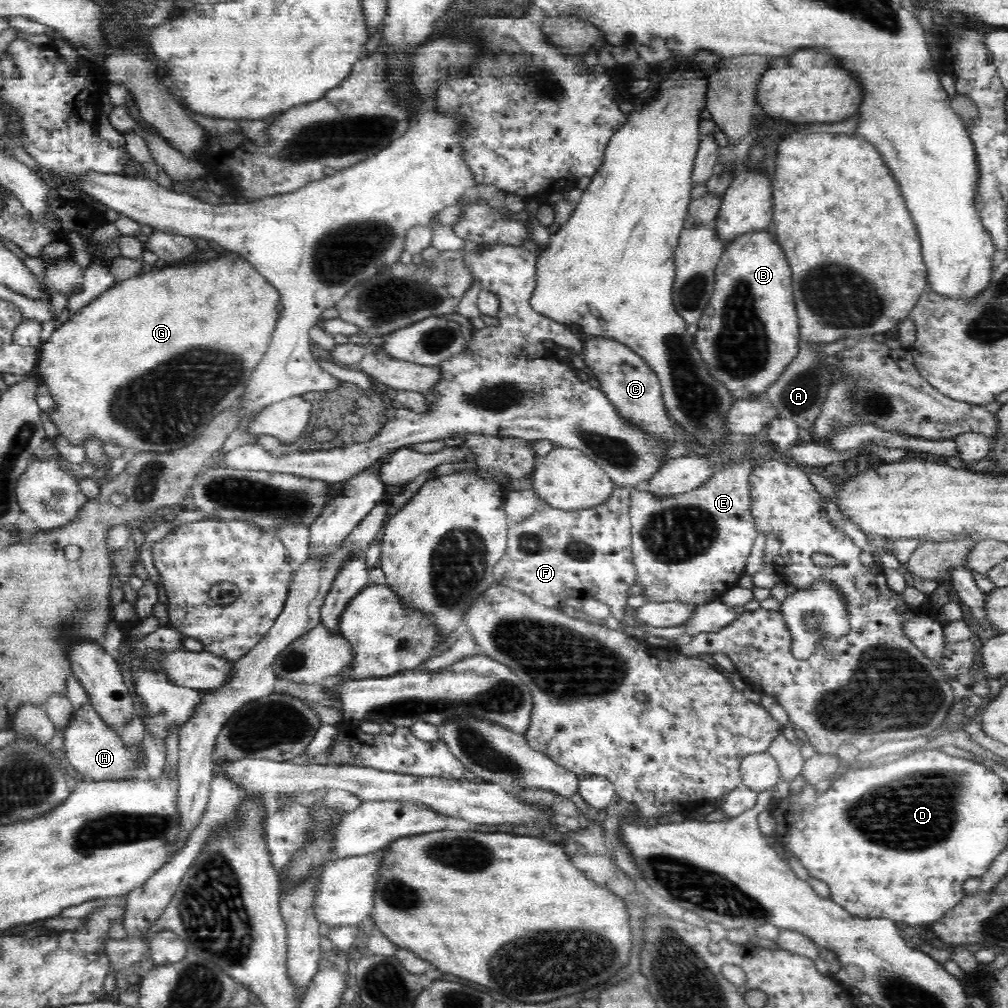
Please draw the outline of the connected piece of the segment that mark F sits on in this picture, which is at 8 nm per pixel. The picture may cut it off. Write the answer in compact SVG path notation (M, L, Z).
M616 487L606 504L586 511L558 510L540 499L539 506L528 518L509 527L506 552L494 568L496 583L523 592L534 602L550 608L560 608L566 605L566 600L594 598L610 606L611 616L620 621L619 630L644 641L647 632L628 626L623 620L628 597L632 596L630 588L638 584L638 570L631 551L631 492L628 488Z

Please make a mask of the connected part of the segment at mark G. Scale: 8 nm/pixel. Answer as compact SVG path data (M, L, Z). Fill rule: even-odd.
M232 251L206 264L194 264L182 268L166 266L155 271L146 269L140 274L120 281L81 308L75 315L71 315L37 348L40 354L35 366L36 374L40 378L43 391L56 403L56 409L47 415L52 424L57 426L59 436L68 440L70 444L81 447L87 438L97 438L103 445L118 444L124 449L134 449L137 453L172 453L189 446L202 434L215 416L238 403L244 387L250 380L250 375L263 359L272 340L273 330L277 326L277 320L280 319L278 310L280 301L281 293L278 289L274 288L274 285L270 284L269 280L266 280L266 277L262 276L246 259L240 258L238 253Z

